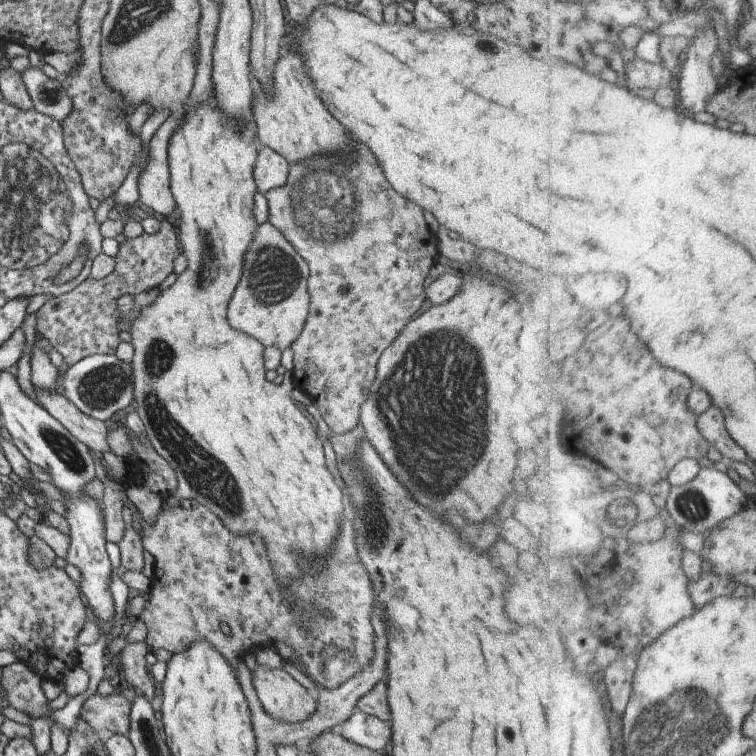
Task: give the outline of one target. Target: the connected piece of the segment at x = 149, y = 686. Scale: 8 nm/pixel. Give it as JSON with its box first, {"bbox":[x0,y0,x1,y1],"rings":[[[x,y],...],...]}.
{"bbox":[120,642,154,702],"rings":[[[129,642],[120,651],[120,667],[125,676],[125,681],[131,688],[138,692],[147,702],[154,698],[152,679],[148,674],[148,666],[144,660],[149,652],[144,642]]]}

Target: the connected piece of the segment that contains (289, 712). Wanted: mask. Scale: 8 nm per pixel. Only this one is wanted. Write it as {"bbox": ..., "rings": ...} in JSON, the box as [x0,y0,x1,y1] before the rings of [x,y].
{"bbox":[251,662,316,722],"rings":[[[255,662],[251,686],[263,711],[280,722],[301,722],[316,710],[312,692],[295,682],[282,668],[265,668]]]}

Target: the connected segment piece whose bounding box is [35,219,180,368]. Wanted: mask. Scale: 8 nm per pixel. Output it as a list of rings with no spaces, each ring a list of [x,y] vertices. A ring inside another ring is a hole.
[[[164,219],[159,223],[155,234],[142,233],[133,239],[119,243],[119,251],[114,257],[113,272],[101,279],[88,277],[70,292],[50,297],[44,306],[35,312],[35,330],[53,346],[53,349],[63,357],[66,368],[73,366],[90,355],[114,355],[117,345],[121,342],[117,322],[121,313],[116,310],[116,300],[124,294],[135,296],[141,292],[156,288],[172,272],[173,260],[180,254],[177,248],[178,238],[175,221]]]

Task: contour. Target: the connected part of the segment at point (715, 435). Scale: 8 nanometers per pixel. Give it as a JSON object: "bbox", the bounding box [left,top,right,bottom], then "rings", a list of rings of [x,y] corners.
{"bbox":[698,405,749,463],"rings":[[[713,405],[707,412],[698,416],[698,430],[720,451],[722,457],[743,463],[749,460],[749,454],[729,434],[726,418],[717,406]]]}

